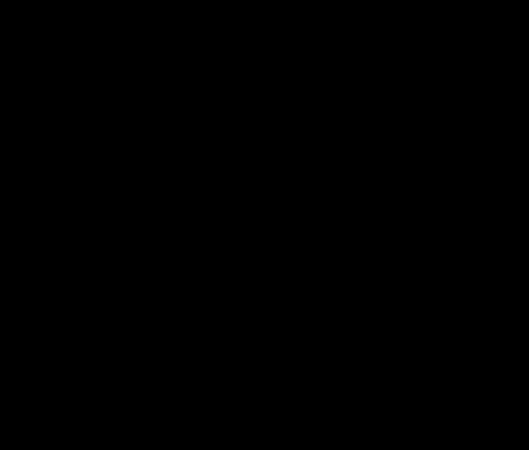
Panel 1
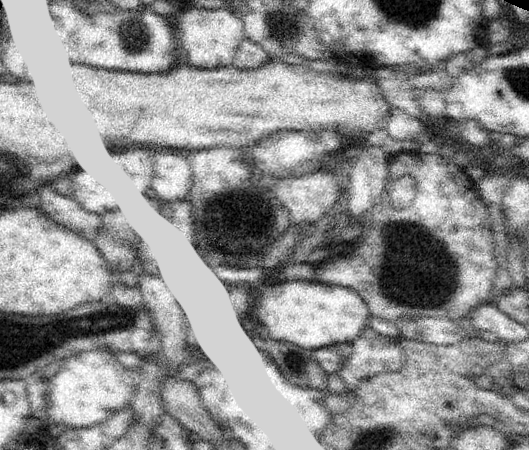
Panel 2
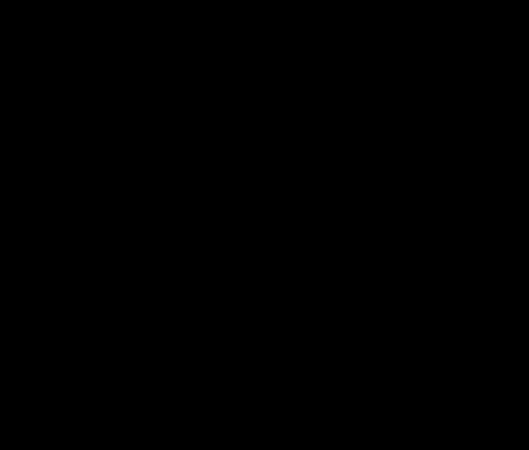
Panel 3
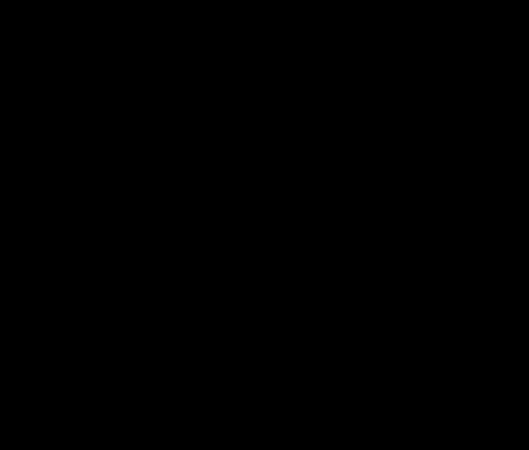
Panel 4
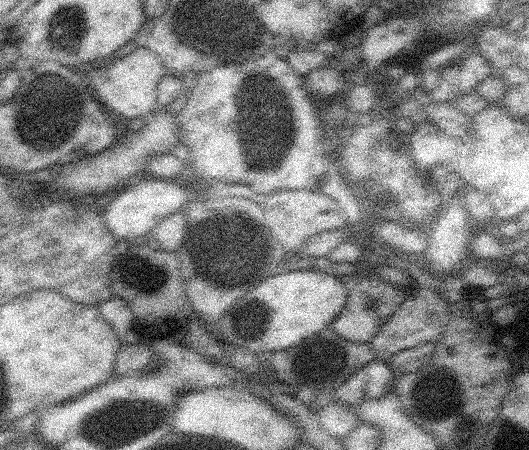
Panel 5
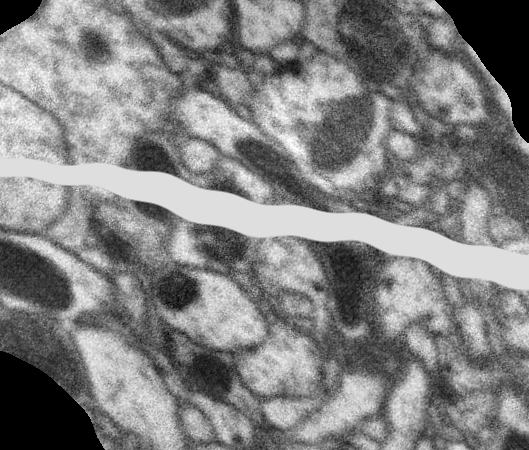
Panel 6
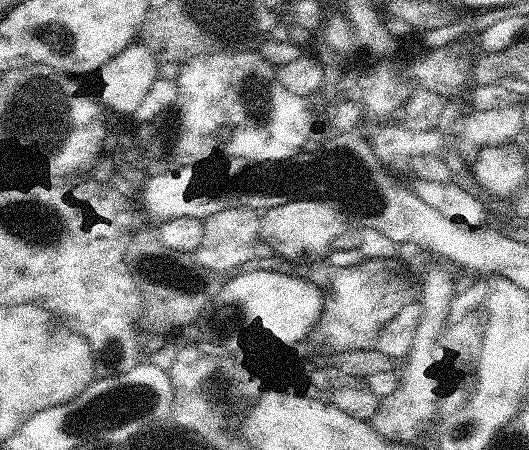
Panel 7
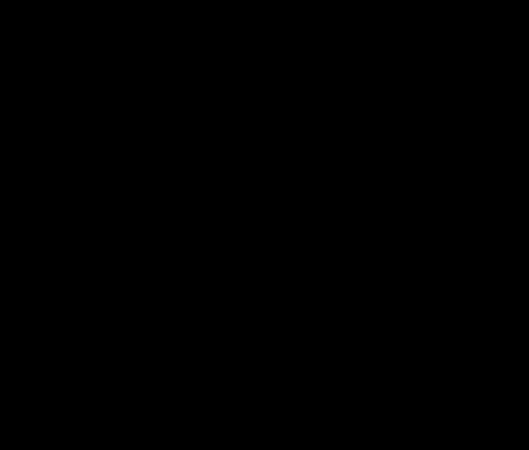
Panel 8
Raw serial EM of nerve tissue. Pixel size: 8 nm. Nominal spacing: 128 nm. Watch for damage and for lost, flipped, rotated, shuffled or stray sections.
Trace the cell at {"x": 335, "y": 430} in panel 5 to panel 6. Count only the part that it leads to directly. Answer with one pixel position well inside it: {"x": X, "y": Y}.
{"x": 198, "y": 428}

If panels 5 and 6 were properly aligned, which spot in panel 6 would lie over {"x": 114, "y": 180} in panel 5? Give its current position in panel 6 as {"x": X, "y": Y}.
{"x": 189, "y": 74}

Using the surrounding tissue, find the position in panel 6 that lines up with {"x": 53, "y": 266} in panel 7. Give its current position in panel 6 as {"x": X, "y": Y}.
{"x": 85, "y": 98}

